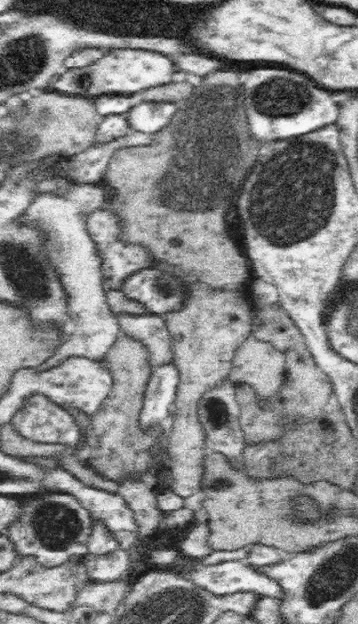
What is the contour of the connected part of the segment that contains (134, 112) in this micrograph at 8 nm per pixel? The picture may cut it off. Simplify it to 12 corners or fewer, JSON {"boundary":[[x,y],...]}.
{"boundary":[[142,102],[123,116],[129,129],[156,135],[176,104]]}

